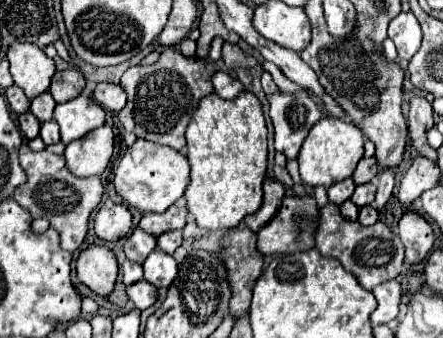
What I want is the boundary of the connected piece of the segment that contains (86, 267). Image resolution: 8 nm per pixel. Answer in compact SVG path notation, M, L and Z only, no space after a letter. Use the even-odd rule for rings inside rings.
M87 247L77 259L77 277L83 285L101 297L107 297L117 283L119 265L111 249L107 247Z

